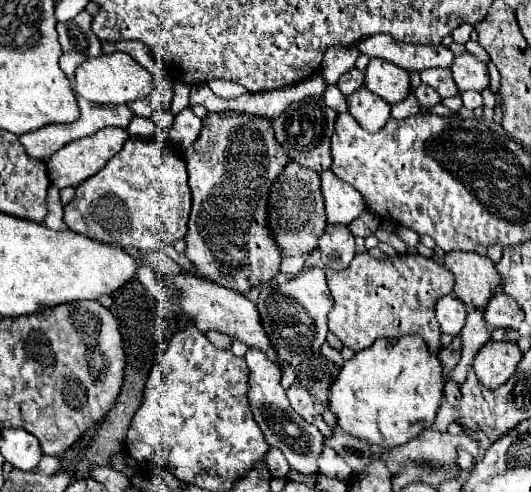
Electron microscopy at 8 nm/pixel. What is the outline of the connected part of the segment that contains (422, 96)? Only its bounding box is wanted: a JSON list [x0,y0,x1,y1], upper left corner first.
[414,83,442,109]

